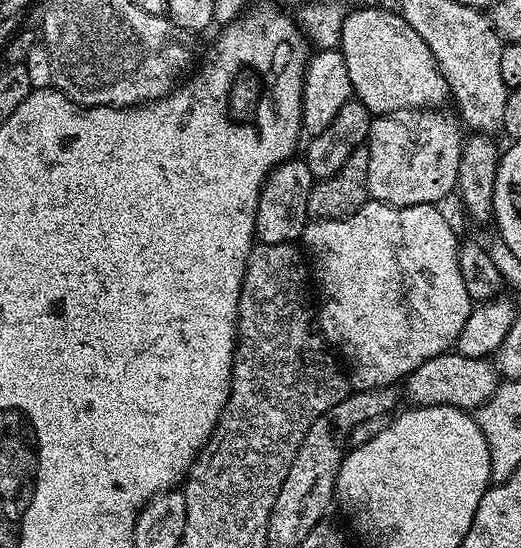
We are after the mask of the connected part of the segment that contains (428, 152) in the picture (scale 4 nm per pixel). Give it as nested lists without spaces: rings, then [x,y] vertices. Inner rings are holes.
[[[437,108],[392,110],[391,113],[374,117],[370,121],[367,139],[369,148],[367,188],[372,201],[385,202],[388,206],[414,206],[415,204],[431,206],[441,204],[449,193],[457,190],[459,160],[463,145],[462,127],[452,113],[451,115],[441,113],[445,112]]]

